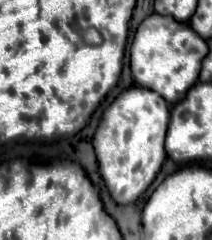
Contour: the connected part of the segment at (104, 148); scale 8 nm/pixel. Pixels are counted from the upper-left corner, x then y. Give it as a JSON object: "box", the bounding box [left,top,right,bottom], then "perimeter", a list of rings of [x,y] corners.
{"box":[93,85,169,203],"perimeter":[[[133,85],[117,95],[105,109],[93,137],[93,147],[101,177],[117,203],[137,201],[153,183],[165,161],[165,131],[169,123],[169,105],[151,89]]]}

